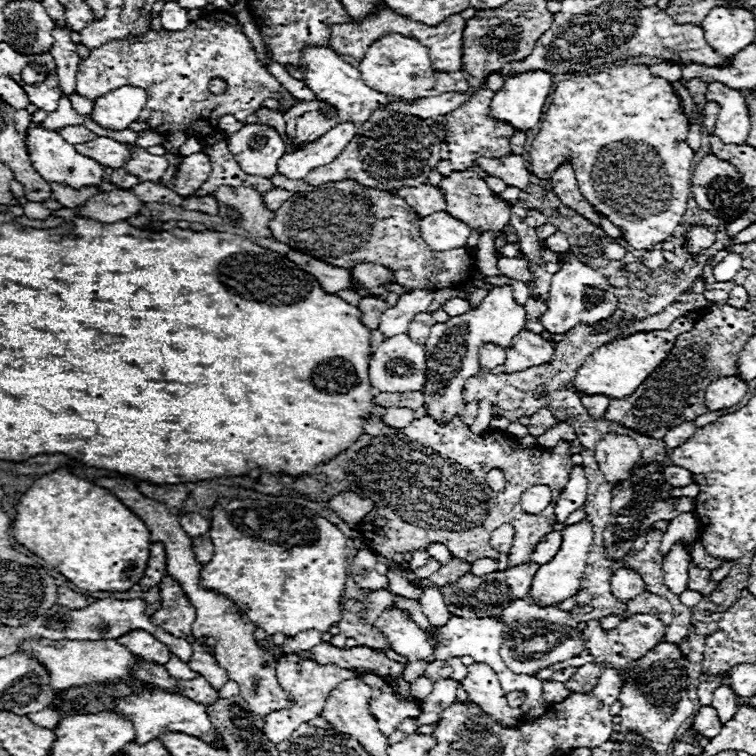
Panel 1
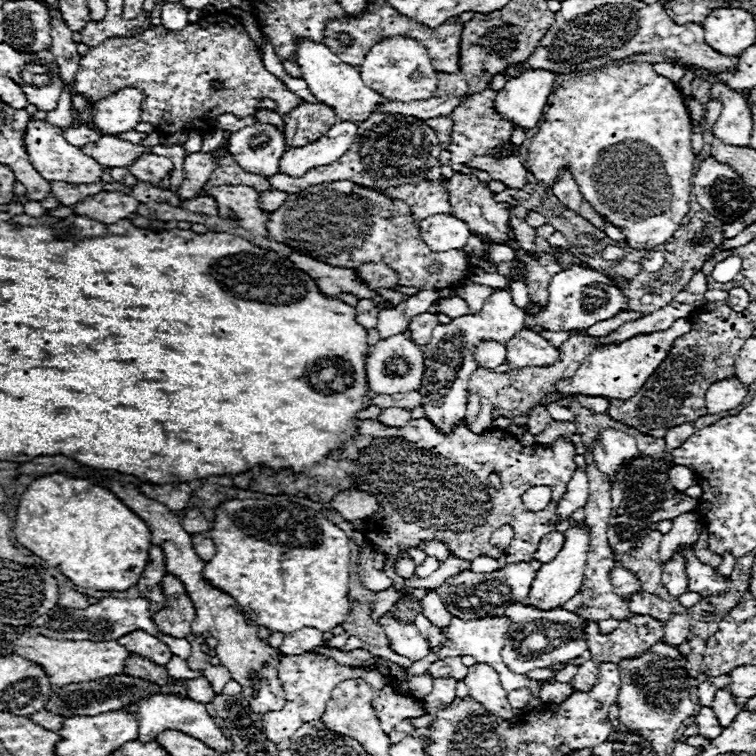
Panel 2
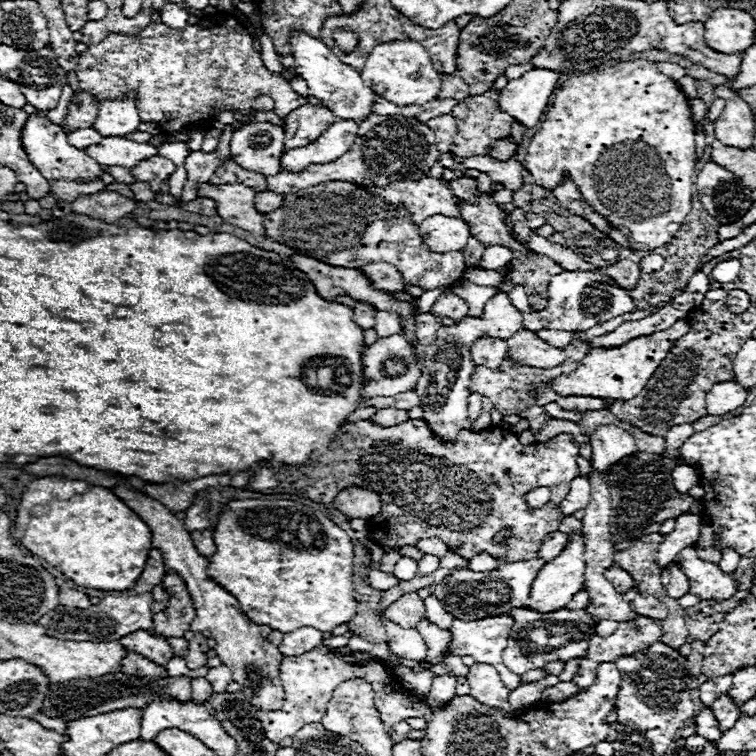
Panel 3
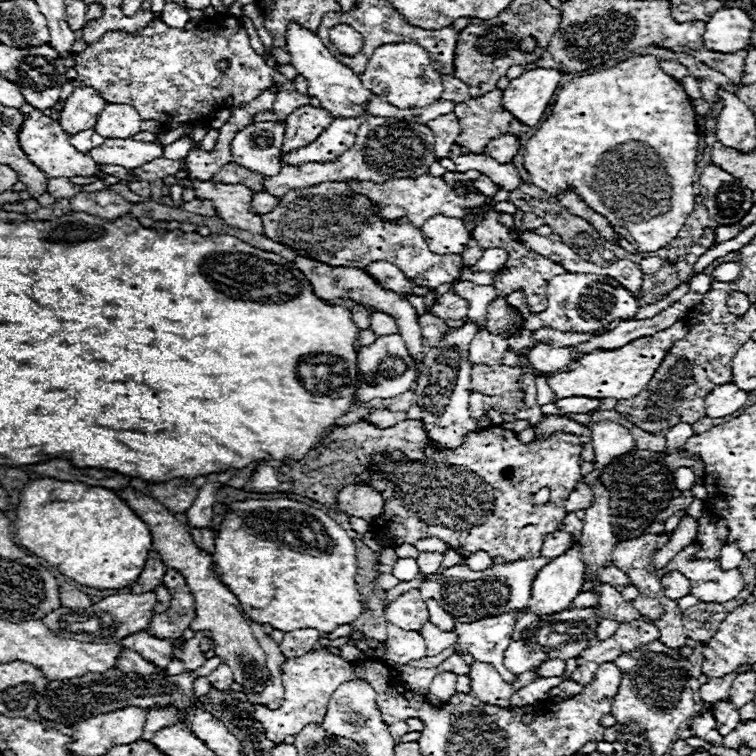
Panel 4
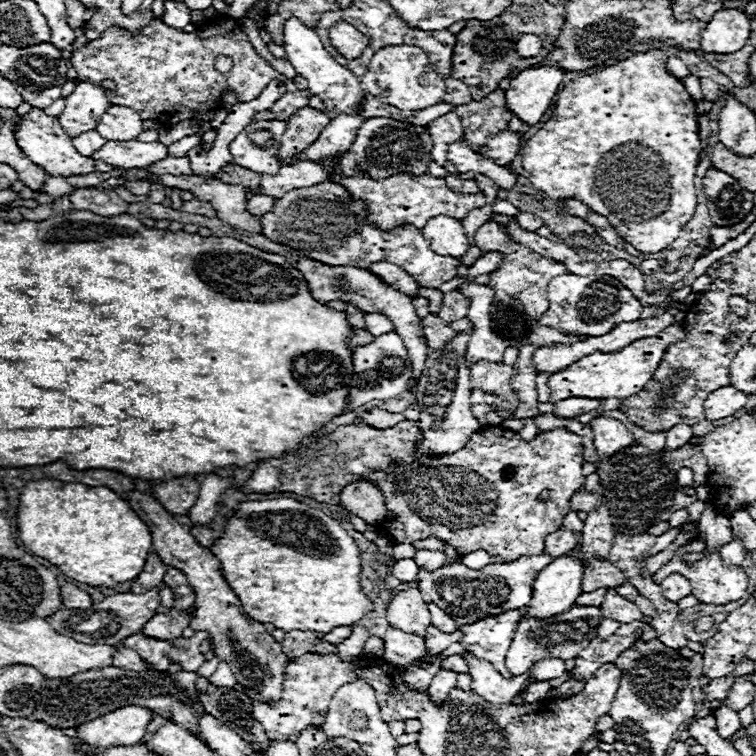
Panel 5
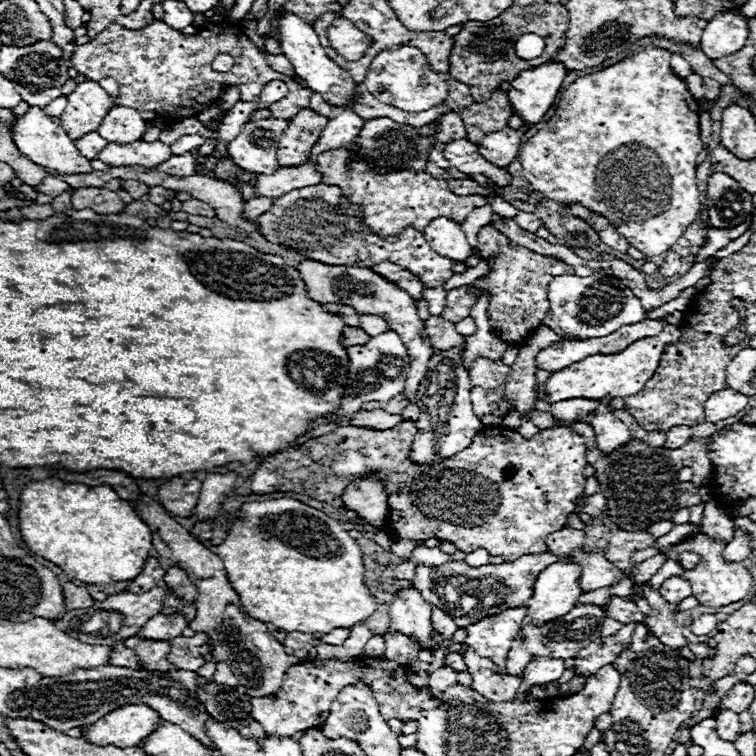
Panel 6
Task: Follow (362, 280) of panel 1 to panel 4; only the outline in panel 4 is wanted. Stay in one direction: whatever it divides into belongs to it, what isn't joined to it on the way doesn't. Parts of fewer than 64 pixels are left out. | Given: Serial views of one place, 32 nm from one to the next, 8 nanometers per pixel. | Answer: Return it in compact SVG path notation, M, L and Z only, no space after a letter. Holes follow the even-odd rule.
M372 262L366 266L366 272L372 274L384 288L398 294L412 294L412 288L416 286L410 278L406 278L406 274L402 274L402 270L398 270L398 266L392 266L390 262Z

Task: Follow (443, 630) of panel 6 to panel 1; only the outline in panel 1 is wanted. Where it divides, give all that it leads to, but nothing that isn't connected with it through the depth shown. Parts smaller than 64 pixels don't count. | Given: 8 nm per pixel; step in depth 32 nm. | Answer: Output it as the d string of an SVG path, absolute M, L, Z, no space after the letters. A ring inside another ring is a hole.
M424 588L424 594L420 598L420 606L422 606L424 616L434 626L444 626L450 620L450 612L446 610L440 588Z

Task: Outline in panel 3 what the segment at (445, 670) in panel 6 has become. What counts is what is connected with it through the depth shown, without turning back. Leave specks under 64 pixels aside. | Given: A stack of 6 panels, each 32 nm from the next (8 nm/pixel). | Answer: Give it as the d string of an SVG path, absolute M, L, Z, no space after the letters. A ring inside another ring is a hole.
M444 674L442 678L436 676L434 682L432 682L430 692L426 694L428 706L430 706L432 710L444 708L444 706L452 700L452 696L456 694L456 692L454 692L454 686L456 686L456 678L454 678L452 674Z

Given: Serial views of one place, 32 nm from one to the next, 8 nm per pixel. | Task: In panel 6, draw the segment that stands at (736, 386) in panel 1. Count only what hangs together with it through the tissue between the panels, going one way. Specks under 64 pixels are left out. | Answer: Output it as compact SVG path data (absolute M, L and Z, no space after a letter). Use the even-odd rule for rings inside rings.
M724 388L720 392L714 392L706 404L704 404L704 412L706 412L706 422L720 422L726 418L736 416L738 412L742 412L748 406L748 398L744 394L736 394L730 388Z

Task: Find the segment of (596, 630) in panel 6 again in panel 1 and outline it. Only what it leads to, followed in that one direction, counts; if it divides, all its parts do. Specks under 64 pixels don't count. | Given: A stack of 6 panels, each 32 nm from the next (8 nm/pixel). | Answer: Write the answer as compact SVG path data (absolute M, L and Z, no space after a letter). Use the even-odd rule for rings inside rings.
M518 600L506 606L500 618L506 622L506 642L500 648L500 656L514 674L530 674L548 668L550 664L574 658L584 650L578 620L566 610L558 610L552 606L540 608L536 604Z

